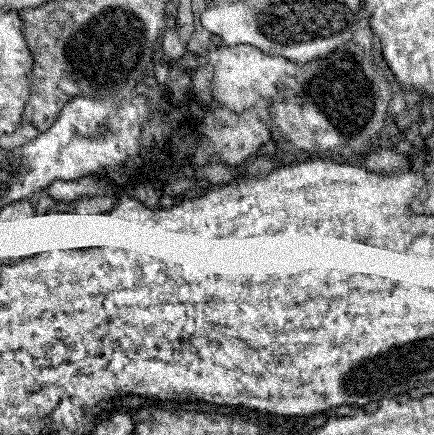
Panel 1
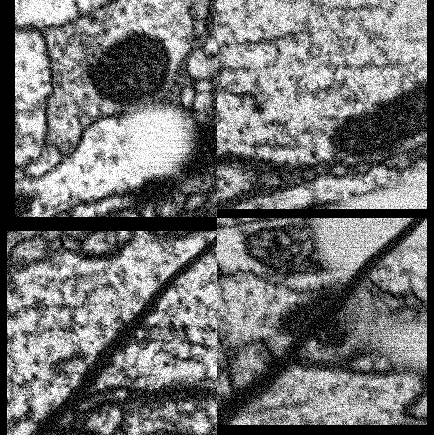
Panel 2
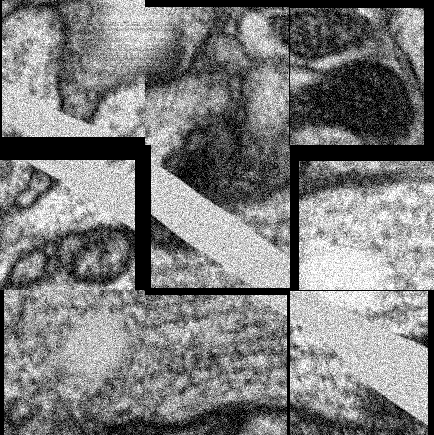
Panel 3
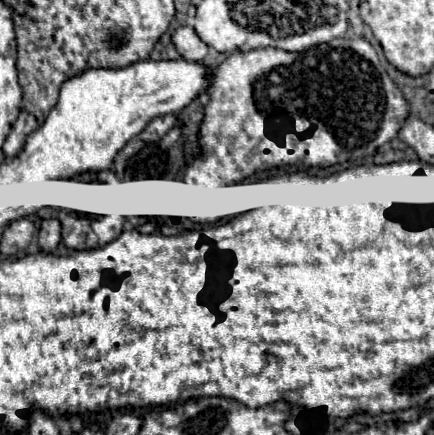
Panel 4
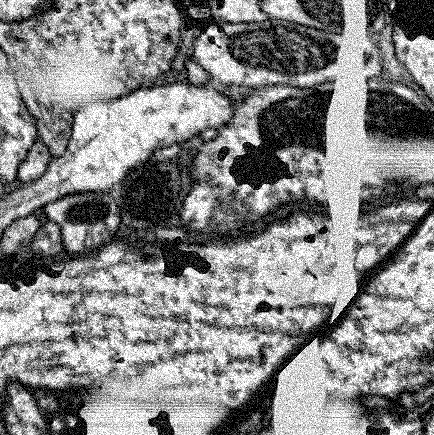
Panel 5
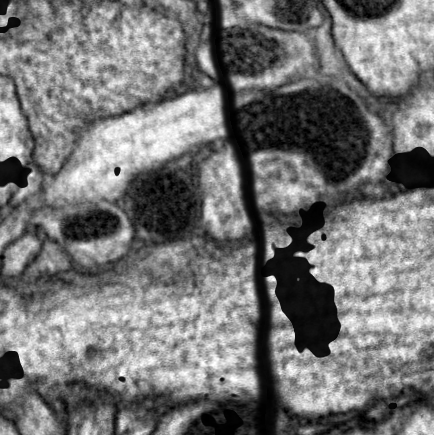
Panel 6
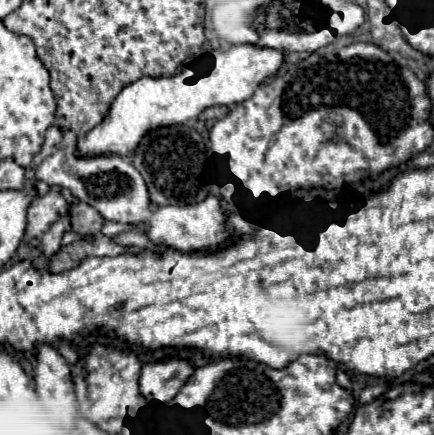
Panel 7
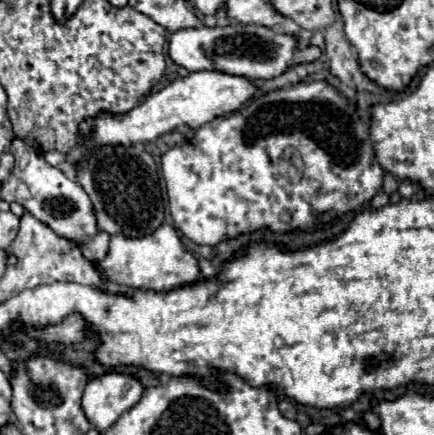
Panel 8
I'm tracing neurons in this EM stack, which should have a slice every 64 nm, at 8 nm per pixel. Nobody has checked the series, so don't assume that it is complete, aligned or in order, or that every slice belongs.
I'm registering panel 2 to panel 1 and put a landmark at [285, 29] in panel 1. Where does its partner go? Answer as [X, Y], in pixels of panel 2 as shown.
[287, 258]

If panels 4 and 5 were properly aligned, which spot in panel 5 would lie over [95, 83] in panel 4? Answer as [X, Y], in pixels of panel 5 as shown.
[101, 115]

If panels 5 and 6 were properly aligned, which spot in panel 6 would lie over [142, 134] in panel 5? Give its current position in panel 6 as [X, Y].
[152, 147]

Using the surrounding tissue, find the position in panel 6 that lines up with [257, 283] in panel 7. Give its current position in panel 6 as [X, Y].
[243, 319]

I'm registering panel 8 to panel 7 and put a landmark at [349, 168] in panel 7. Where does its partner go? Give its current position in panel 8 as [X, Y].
[302, 203]

